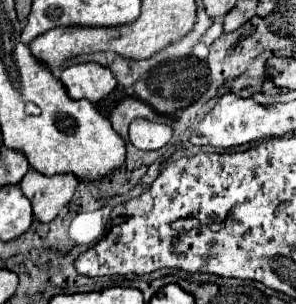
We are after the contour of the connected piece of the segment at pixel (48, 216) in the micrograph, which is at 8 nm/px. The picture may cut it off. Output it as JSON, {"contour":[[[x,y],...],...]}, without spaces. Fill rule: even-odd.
{"contour":[[[29,169],[21,179],[19,187],[33,205],[33,215],[41,223],[53,221],[57,213],[71,201],[81,181],[73,175],[43,175]]]}

